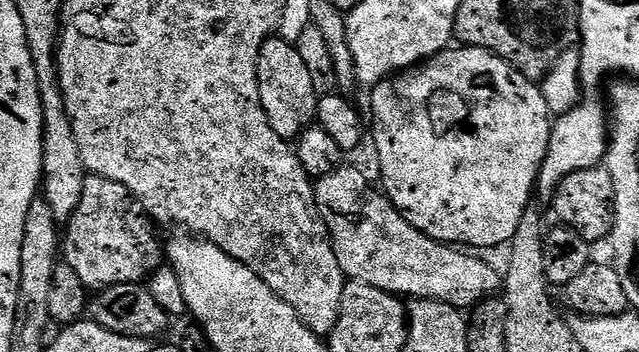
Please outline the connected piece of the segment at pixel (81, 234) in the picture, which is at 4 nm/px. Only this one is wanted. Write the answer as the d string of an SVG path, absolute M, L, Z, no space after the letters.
M86 176L83 195L71 219L63 229L63 260L79 275L86 290L100 291L108 285L136 285L152 277L163 265L163 241L153 230L154 222L143 212L140 204L129 196L123 183L115 183L106 177Z

